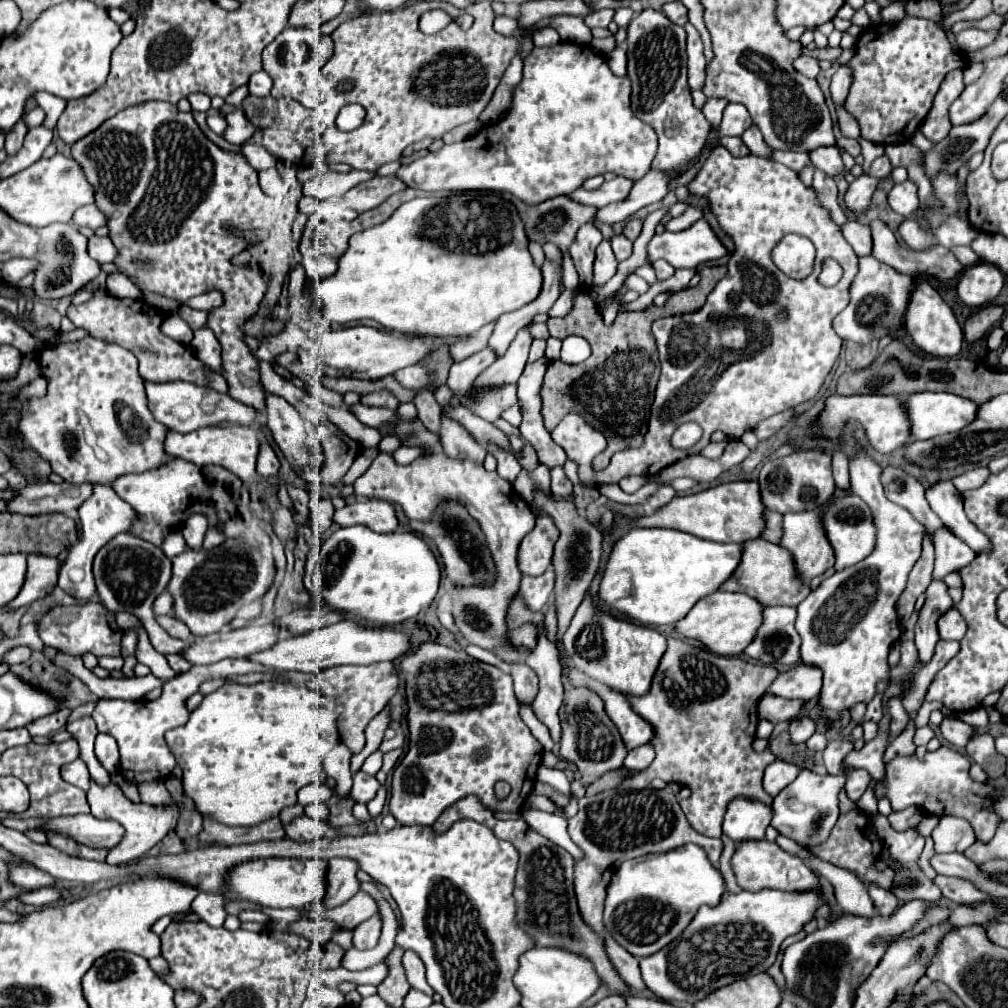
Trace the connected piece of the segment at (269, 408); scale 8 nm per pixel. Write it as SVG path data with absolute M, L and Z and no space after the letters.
M266 392L266 416L268 416L268 428L272 432L274 442L282 450L282 454L288 458L294 470L322 470L324 466L324 454L320 448L314 448L314 452L306 444L306 430L304 420L300 414L284 400L270 392Z

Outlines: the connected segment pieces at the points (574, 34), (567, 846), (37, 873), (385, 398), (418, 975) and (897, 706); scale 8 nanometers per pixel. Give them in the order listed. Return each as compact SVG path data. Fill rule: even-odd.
M554 16L554 18L550 18L550 26L566 42L590 44L590 40L592 40L590 28L584 24L584 18L580 18L580 16Z
M528 808L528 812L522 812L522 816L542 836L546 836L554 844L562 846L564 850L568 850L574 856L574 860L582 860L584 858L582 850L570 840L568 830L566 830L566 820L562 816L550 814L550 812L542 812L542 810L536 810L536 808Z
M12 864L10 878L16 886L22 886L26 890L38 890L38 888L50 886L54 882L54 878L50 874L44 874L42 870L28 866L28 864Z
M370 392L370 394L360 396L360 402L368 404L368 406L384 406L384 408L392 408L392 410L396 410L400 406L400 400L392 392Z
M406 950L406 952L404 952L404 960L402 960L402 962L404 962L404 968L406 968L406 976L408 976L410 986L412 986L412 988L416 988L416 990L426 992L428 996L432 996L432 994L434 994L434 990L428 986L428 982L426 982L426 978L424 978L426 968L424 968L424 964L420 962L418 954L414 954L412 950Z
M892 698L886 706L886 713L890 716L890 741L892 741L908 724L908 714L900 698Z

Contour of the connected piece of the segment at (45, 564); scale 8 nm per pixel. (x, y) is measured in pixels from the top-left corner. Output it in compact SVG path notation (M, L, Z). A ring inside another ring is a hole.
M28 554L26 582L24 582L18 598L14 598L8 606L20 608L20 606L26 606L26 604L50 594L56 588L58 570L60 570L58 558L50 558L50 556L42 556L42 554Z

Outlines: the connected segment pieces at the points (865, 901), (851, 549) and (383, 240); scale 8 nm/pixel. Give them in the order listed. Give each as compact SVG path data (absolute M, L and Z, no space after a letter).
M812 858L806 862L806 866L816 868L834 886L836 902L842 912L854 914L854 916L866 916L866 918L872 918L876 914L866 886L862 882L858 882L858 878L854 878L854 874L850 874L848 870L842 870L830 862L824 862L822 858Z
M856 494L836 498L824 514L824 526L826 526L828 540L836 552L836 570L858 564L874 550L874 540L876 540L874 520L872 520L872 514L870 514L870 508L866 506L866 502L862 502Z
M472 192L470 202L468 202L468 194L430 196L430 198L414 198L410 202L404 202L386 222L354 234L350 238L350 248L338 260L338 272L330 278L320 280L316 286L316 294L318 294L318 300L322 304L324 318L328 322L346 324L346 322L370 318L370 320L376 320L378 324L382 324L390 330L398 330L402 334L418 334L418 336L470 336L470 334L478 332L482 326L496 322L498 316L530 304L534 298L538 298L540 290L542 290L542 270L534 264L534 260L528 252L528 238L524 232L524 222L520 218L516 206L510 200L504 200L502 196L492 194L492 192L486 192L486 194Z

